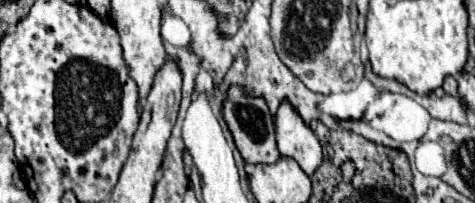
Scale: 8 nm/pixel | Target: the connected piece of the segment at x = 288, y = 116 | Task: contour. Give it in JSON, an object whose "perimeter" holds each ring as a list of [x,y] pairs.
{"perimeter":[[[282,99],[276,111],[276,143],[280,155],[296,159],[308,175],[312,175],[322,163],[322,147],[318,137],[302,121],[288,99]]]}

